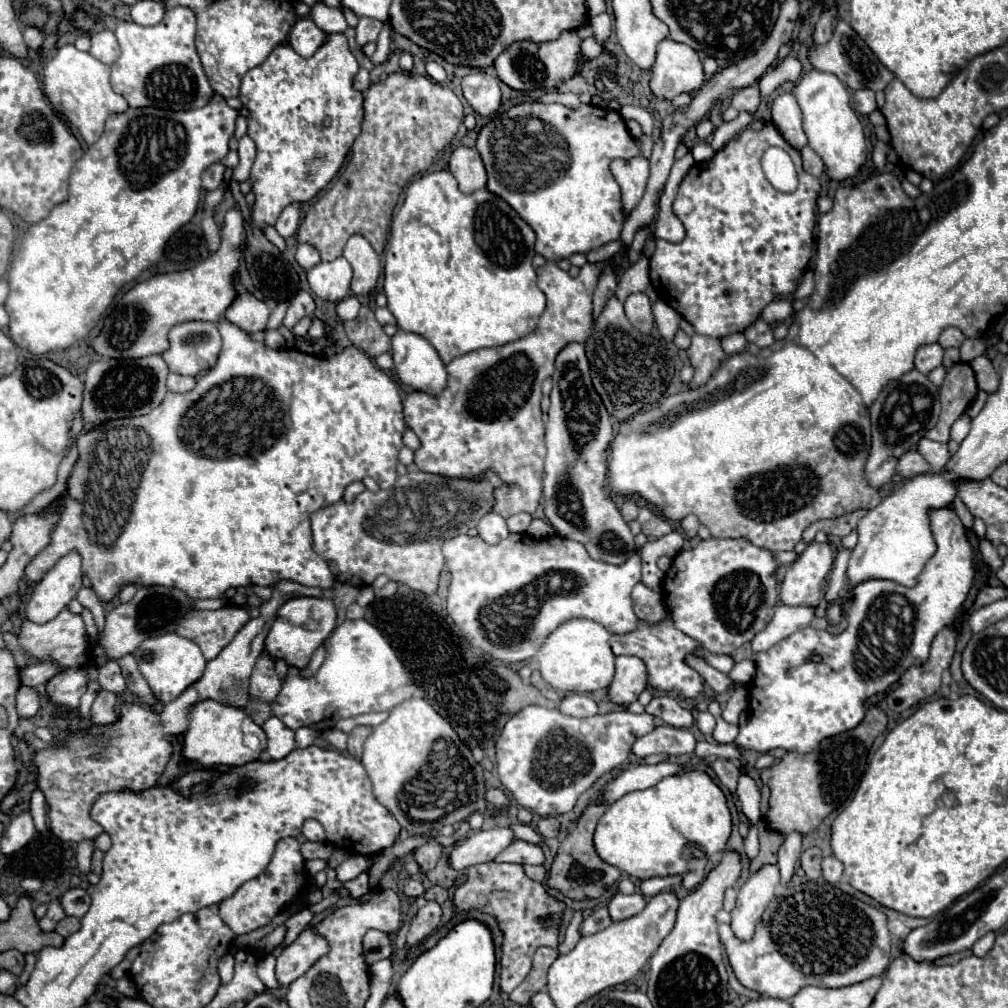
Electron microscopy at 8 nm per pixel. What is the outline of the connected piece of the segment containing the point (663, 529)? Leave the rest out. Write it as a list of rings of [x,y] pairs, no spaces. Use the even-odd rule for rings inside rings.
[[[642,508],[642,510],[640,510],[638,522],[640,522],[642,532],[644,532],[646,536],[656,536],[656,538],[660,538],[660,536],[670,534],[670,532],[674,530],[674,526],[672,526],[666,518],[656,516],[656,514],[654,514],[652,510],[648,510],[648,508]]]

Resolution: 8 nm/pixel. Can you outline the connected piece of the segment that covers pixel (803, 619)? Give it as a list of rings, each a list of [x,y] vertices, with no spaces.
[[[784,604],[776,606],[774,616],[768,622],[768,626],[760,634],[754,636],[752,652],[766,652],[768,648],[772,648],[780,640],[788,638],[796,630],[802,630],[802,628],[810,626],[812,618],[814,618],[814,608],[808,608],[808,606],[784,606]]]

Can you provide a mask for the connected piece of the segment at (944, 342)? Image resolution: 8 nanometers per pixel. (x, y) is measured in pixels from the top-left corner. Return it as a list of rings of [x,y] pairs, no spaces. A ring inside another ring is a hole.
[[[946,328],[946,330],[940,334],[940,338],[938,338],[938,344],[940,344],[942,348],[952,348],[952,346],[960,348],[962,342],[964,342],[964,334],[962,334],[958,328]]]

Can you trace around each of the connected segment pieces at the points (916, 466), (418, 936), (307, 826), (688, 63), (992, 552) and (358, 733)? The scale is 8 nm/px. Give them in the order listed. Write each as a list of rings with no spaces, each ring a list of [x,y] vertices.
[[[910,450],[906,452],[900,460],[898,460],[898,466],[896,466],[898,474],[904,478],[904,480],[910,480],[918,474],[924,474],[930,470],[930,464],[916,452],[916,450]]]
[[[428,902],[428,906],[420,908],[408,930],[408,944],[414,946],[420,940],[424,940],[426,936],[430,936],[440,922],[440,914],[442,914],[442,910],[440,910],[438,902]]]
[[[308,820],[308,822],[304,822],[302,834],[304,834],[304,838],[310,840],[310,842],[324,842],[324,840],[326,840],[326,834],[324,834],[322,824],[316,822],[316,820]]]
[[[666,38],[658,44],[656,62],[652,66],[650,90],[656,98],[672,100],[682,92],[696,92],[704,84],[702,62],[690,46]]]
[[[982,540],[982,542],[980,542],[980,554],[982,554],[984,562],[986,562],[992,570],[996,570],[996,568],[1002,566],[1002,558],[998,556],[996,548],[994,548],[988,540]]]
[[[356,726],[350,734],[348,734],[348,752],[354,758],[362,756],[362,746],[366,742],[366,738],[370,736],[372,728],[370,726]]]

